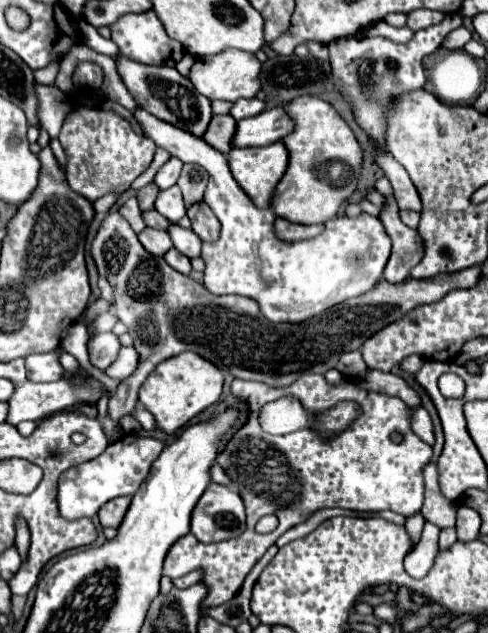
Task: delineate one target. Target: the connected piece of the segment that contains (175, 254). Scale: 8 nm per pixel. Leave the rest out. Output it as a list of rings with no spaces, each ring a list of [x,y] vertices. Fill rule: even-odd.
[[[172,248],[172,250],[164,256],[164,260],[166,260],[174,270],[178,270],[180,274],[190,274],[190,272],[192,272],[190,258],[188,258],[188,256],[182,256],[176,248]]]

